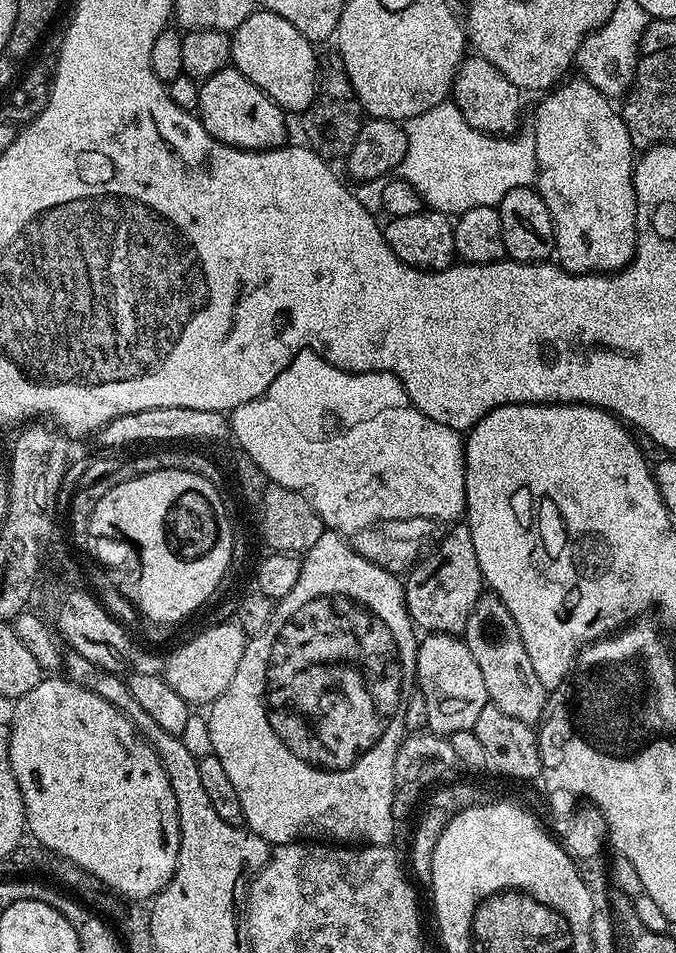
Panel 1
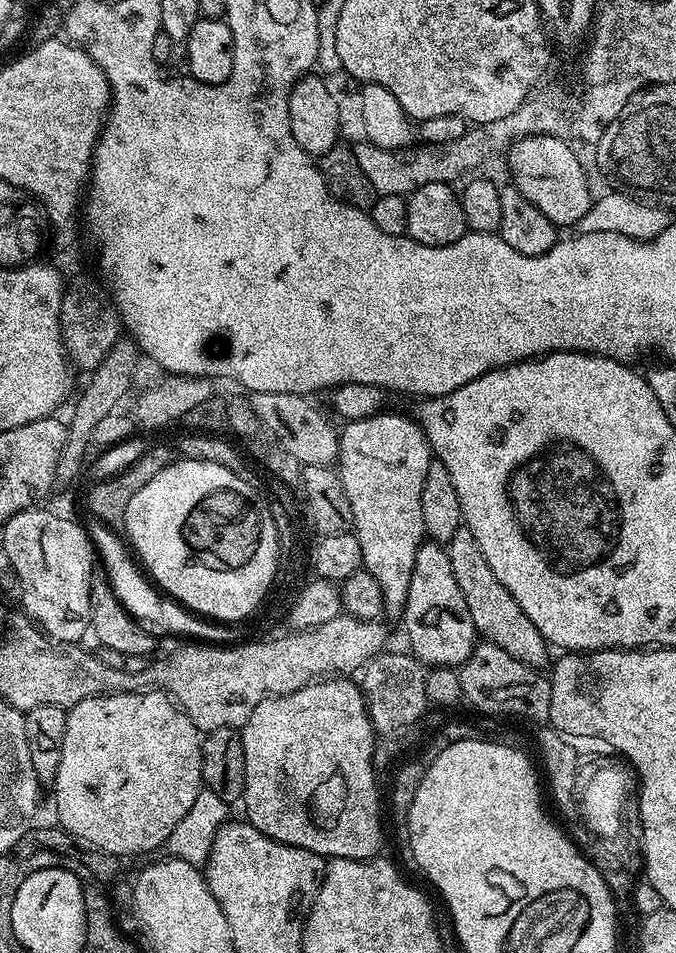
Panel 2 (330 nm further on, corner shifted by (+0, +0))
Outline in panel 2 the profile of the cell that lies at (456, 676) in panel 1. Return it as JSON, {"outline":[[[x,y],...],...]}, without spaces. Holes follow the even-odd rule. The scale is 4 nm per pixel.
{"outline":[[[425,542],[420,545],[418,554],[414,558],[414,570],[410,574],[410,590],[404,607],[403,624],[404,632],[408,635],[407,647],[411,655],[424,666],[459,669],[460,665],[465,664],[470,658],[473,648],[476,647],[478,633],[470,618],[470,610],[466,610],[466,598],[462,598],[462,590],[458,590],[458,581],[455,580],[454,570],[450,567],[450,558],[445,545],[435,542]]]}

